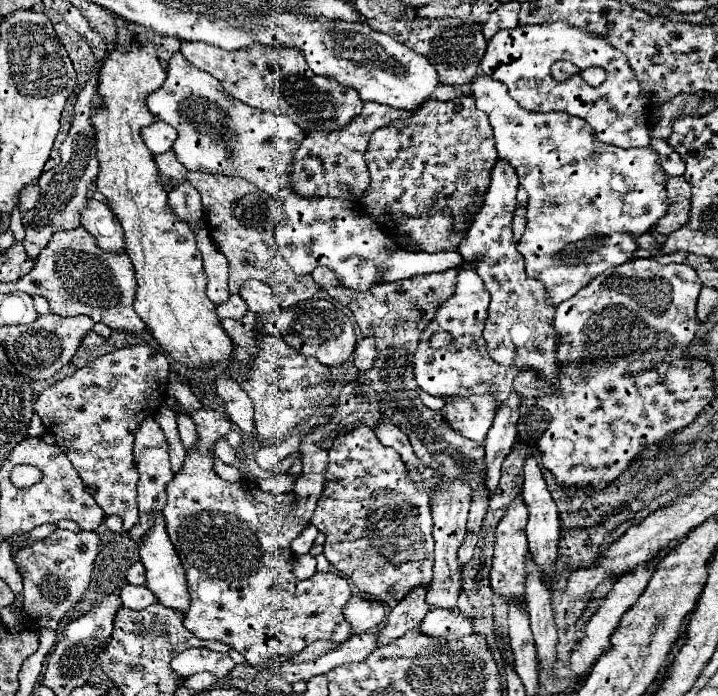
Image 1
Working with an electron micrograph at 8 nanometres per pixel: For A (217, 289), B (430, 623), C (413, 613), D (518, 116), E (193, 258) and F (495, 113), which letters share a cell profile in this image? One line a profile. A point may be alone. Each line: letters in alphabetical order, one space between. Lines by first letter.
A
B
C
D F
E

